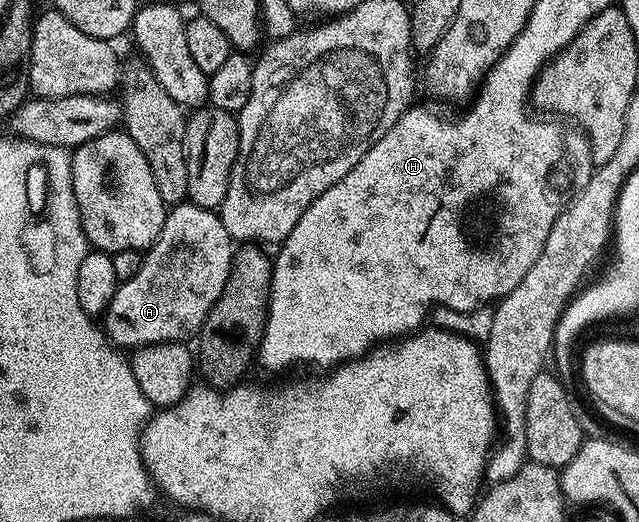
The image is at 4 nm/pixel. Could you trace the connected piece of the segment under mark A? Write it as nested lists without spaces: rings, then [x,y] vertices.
[[[190,202],[174,205],[161,226],[161,234],[155,239],[155,243],[146,249],[141,270],[137,270],[133,278],[120,283],[107,311],[102,313],[101,324],[108,341],[116,349],[134,350],[147,344],[183,342],[188,339],[186,336],[194,337],[202,328],[209,310],[213,310],[213,302],[217,302],[221,290],[225,288],[235,254],[231,235],[225,230],[218,211]]]

